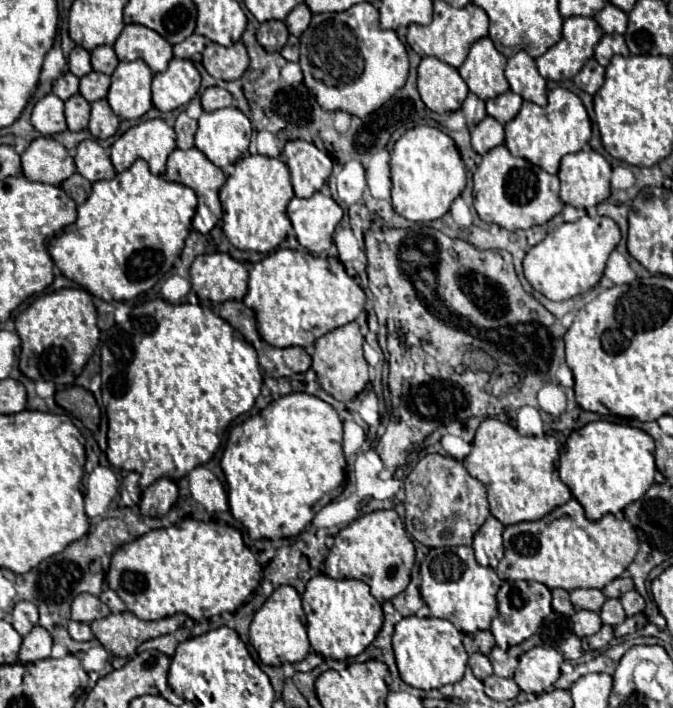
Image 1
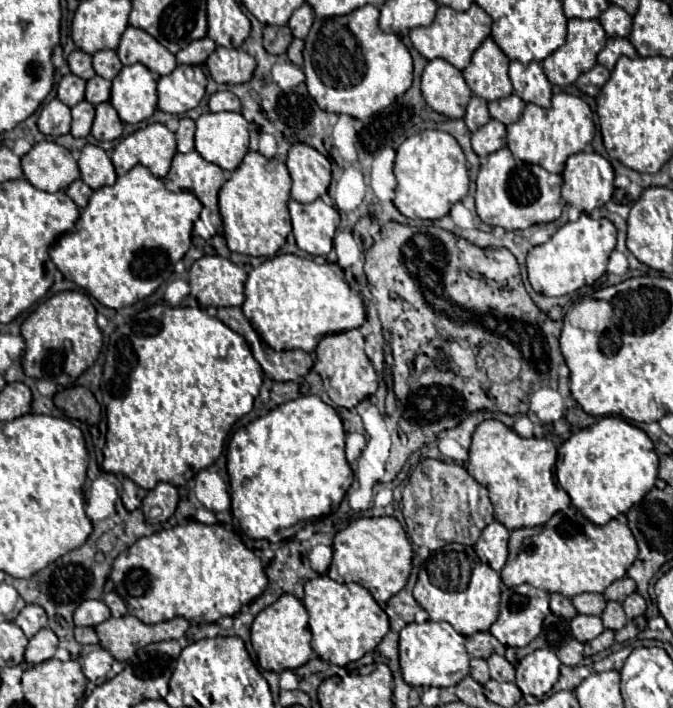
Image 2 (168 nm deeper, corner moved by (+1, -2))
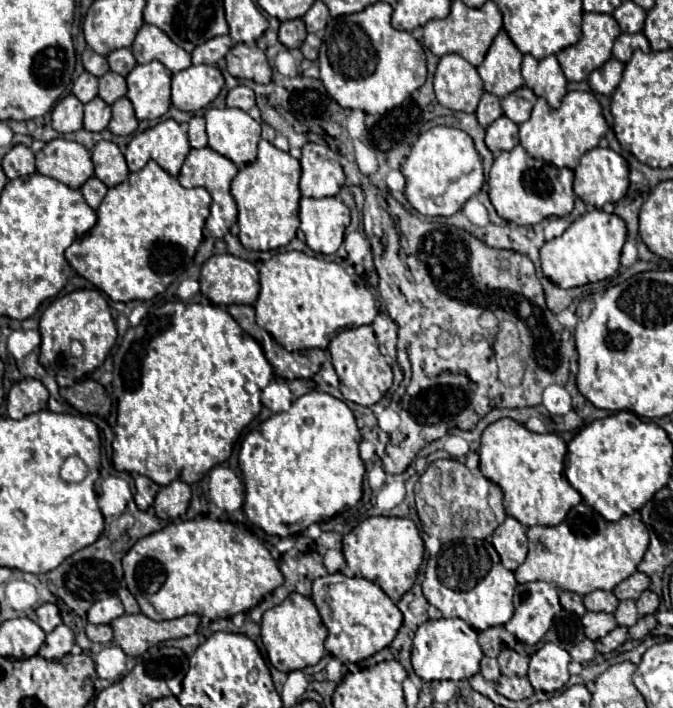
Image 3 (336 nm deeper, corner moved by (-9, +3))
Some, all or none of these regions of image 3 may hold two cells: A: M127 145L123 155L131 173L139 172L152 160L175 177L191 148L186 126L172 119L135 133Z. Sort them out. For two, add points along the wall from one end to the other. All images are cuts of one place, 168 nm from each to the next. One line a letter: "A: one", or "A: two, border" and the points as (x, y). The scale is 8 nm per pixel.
A: one

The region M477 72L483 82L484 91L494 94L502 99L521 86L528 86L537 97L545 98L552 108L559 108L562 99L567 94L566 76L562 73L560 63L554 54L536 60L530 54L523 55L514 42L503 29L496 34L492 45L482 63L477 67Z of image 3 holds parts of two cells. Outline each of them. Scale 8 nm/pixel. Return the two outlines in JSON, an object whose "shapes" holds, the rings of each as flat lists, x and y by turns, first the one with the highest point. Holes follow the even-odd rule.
{"shapes":[[[503,29,496,34,492,45,477,72,483,82,484,91,502,99,524,86,521,73,523,54]],[[530,54,523,55,521,73,525,86,537,97,545,98,552,108,559,108,567,94,566,76,554,54,536,60]]]}

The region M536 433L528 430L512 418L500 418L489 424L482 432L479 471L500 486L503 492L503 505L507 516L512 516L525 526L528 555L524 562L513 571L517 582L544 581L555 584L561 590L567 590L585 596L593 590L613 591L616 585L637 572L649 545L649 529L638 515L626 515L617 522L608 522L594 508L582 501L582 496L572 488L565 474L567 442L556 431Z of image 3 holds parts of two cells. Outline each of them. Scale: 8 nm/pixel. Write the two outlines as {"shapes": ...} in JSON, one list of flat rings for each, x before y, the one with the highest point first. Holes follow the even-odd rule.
{"shapes":[[[500,418,489,424,482,432,480,448,477,454,480,455,479,471,500,486,503,492,503,505,507,516,512,516,525,526,557,526,564,521,572,507,582,502,582,496,572,488,565,474,565,458,567,458,567,442,564,441,556,431,547,433,536,433,528,430,526,426,519,424,512,418]],[[583,501,572,507,564,521,557,526,530,526,527,528,526,536,528,555,518,569,513,571,517,582,520,584,537,581,549,582,555,584,560,591,567,590,583,597,593,590,613,591,616,585,635,574,649,545,649,529,646,529,638,515,626,515,617,522,608,522]]]}

